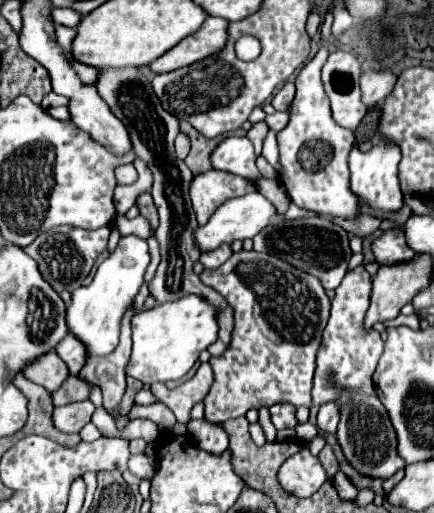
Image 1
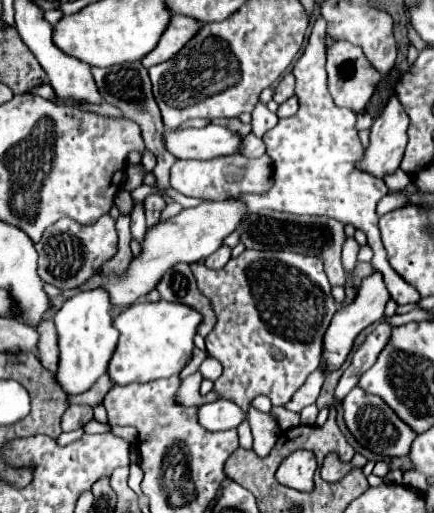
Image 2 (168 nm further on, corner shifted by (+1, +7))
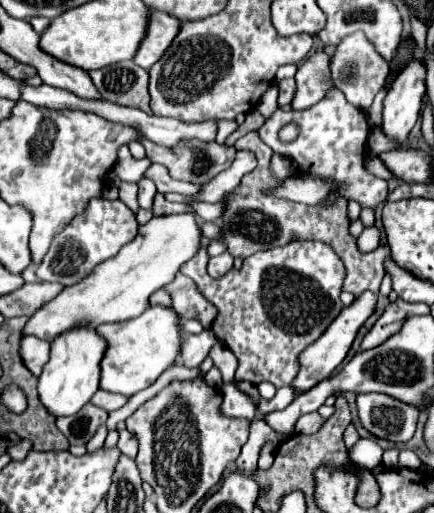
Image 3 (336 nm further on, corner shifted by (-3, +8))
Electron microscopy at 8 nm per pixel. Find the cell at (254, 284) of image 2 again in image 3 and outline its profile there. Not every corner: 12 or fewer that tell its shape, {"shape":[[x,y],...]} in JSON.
{"shape":[[323,242],[255,252],[207,274],[235,380],[289,386],[343,308],[345,266]]}

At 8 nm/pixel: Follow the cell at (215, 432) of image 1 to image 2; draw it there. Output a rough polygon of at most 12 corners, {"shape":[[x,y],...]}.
{"shape":[[227,399],[199,407],[199,423],[207,431],[241,425],[245,413]]}

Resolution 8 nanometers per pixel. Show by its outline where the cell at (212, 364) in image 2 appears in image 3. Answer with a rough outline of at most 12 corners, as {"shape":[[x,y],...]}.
{"shape":[[217,342],[209,358],[221,370],[223,382],[235,380],[237,358]]}

